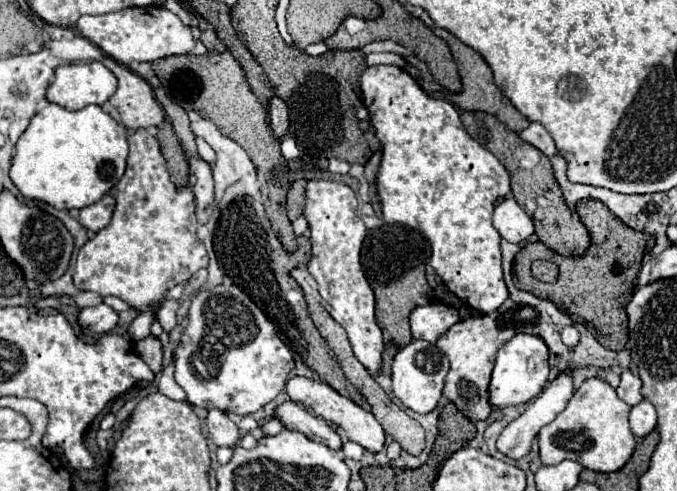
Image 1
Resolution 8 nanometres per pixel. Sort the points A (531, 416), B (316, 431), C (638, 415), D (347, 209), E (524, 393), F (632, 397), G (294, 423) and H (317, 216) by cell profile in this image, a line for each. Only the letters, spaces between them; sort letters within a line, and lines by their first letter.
A
B G
C
D H
E
F

